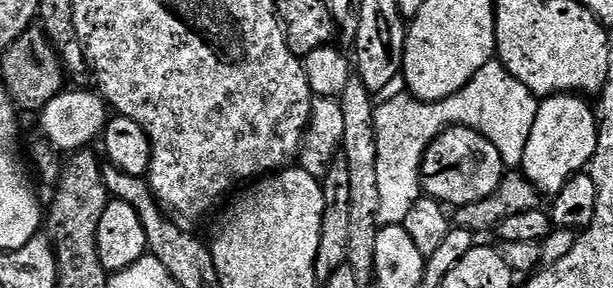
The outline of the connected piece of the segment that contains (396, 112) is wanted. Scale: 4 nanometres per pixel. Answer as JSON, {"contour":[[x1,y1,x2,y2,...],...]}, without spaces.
{"contour":[[492,59,489,64,482,66,478,74,462,90,450,94,441,100,427,100,417,98,415,95,392,96,388,101,377,103,375,106,380,110,380,115,375,117,375,124,380,127,380,142,377,144,377,156,382,161,380,173,380,190,384,198,393,196,404,210,411,209,416,203,418,196,418,181,422,176,422,165,424,156,428,152,428,147,441,136,447,128,461,126,463,128,475,128,484,133,489,139,496,141,496,145,505,157,523,157,527,150,528,142,531,138,534,124,538,118,541,101,537,93,529,88,525,81,517,76,513,76,507,67,499,59]]}

